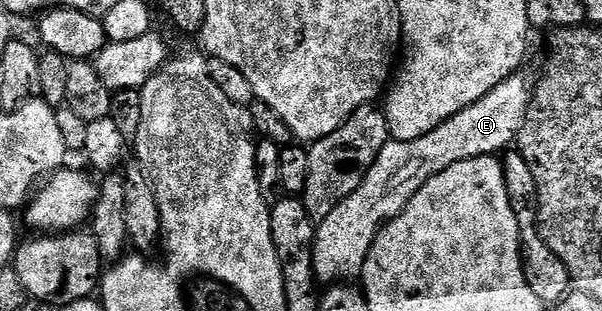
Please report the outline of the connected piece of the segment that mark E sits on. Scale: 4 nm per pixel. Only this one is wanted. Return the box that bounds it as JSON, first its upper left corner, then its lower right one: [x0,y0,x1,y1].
[313,73,532,285]

